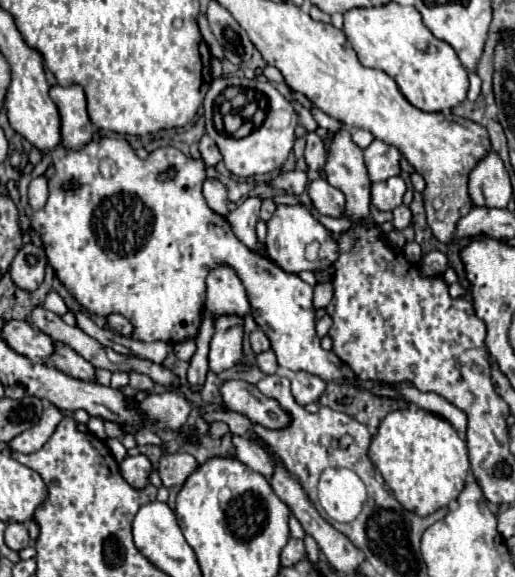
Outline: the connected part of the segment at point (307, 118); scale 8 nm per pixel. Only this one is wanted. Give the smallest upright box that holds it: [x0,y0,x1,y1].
[294,102,318,132]

